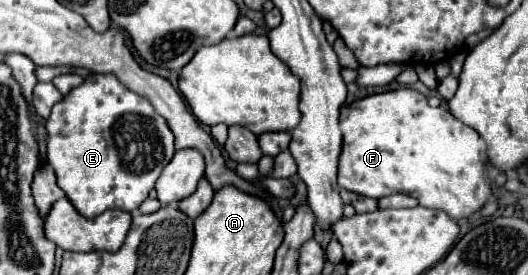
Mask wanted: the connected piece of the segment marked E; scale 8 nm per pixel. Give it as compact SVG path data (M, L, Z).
M88 75L86 81L72 89L60 103L52 107L46 121L48 129L48 163L52 165L60 189L82 217L96 217L106 209L136 211L154 189L162 169L174 155L174 135L166 121L140 95L124 87L114 75Z

